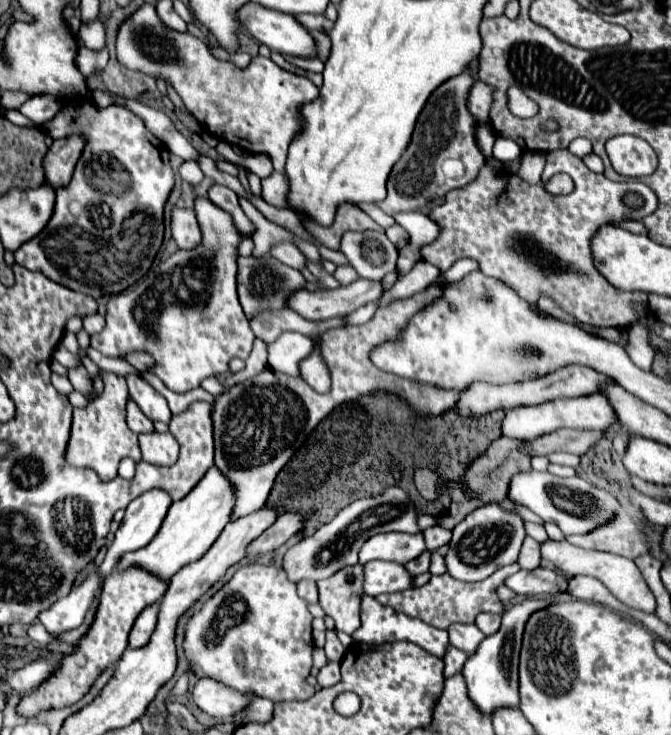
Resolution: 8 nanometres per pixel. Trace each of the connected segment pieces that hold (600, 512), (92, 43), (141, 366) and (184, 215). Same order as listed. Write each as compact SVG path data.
M539 471L517 473L509 485L509 497L519 505L529 507L543 521L557 523L565 535L589 533L597 525L603 525L605 521L609 521L615 511L619 511L619 503L615 501L611 493L597 489L595 485L589 485L581 477L561 479L547 471L545 473L539 473Z
M97 17L89 23L81 23L77 37L89 49L95 49L95 51L103 49L103 45L105 45L105 23L103 23L103 19Z
M131 353L129 357L125 357L133 367L137 367L141 373L147 373L149 367L153 365L153 359L147 353Z
M173 207L171 211L171 235L181 249L193 249L201 241L201 231L193 209Z

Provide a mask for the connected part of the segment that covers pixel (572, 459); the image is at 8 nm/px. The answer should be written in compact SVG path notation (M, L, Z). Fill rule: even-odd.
M553 453L547 457L549 463L559 463L559 465L571 465L577 467L577 457L575 455L567 455L567 453Z

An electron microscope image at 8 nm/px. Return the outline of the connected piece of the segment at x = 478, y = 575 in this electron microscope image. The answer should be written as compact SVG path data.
M489 503L475 509L459 525L455 525L455 529L467 529L467 533L453 533L449 541L449 551L445 555L445 565L447 573L459 581L483 581L499 567L517 561L519 549L525 539L523 519L513 513L505 513L497 503Z

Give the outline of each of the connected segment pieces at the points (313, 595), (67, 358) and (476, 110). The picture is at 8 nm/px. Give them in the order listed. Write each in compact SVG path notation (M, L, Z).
M299 581L297 583L297 593L307 603L317 603L319 601L319 591L317 591L317 583L315 581Z
M59 345L59 347L53 351L53 359L59 361L59 363L61 363L63 367L67 367L67 369L69 369L69 367L75 367L75 365L81 363L81 357L79 357L79 359L73 357L73 355L63 347L63 345Z
M477 81L469 95L469 109L473 115L477 115L477 121L489 119L491 105L493 105L493 93L495 89L483 81Z

